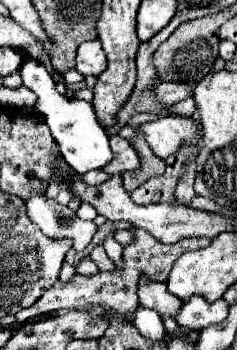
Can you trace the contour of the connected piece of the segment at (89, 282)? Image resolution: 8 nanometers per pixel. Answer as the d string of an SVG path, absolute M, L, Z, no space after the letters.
M132 227L134 241L130 245L124 245L122 251L122 267L116 267L114 271L98 271L96 275L80 275L74 273L68 283L56 281L54 287L50 287L32 307L26 307L16 313L18 323L48 315L48 311L60 311L60 309L82 309L86 313L94 313L94 317L108 317L108 313L114 313L122 321L130 321L130 315L134 315L134 309L138 307L138 281L140 277L148 277L150 281L166 281L168 273L172 271L176 259L186 251L196 251L200 247L210 245L212 239L208 237L190 237L180 239L174 245L164 245L158 239L154 239L144 229Z

